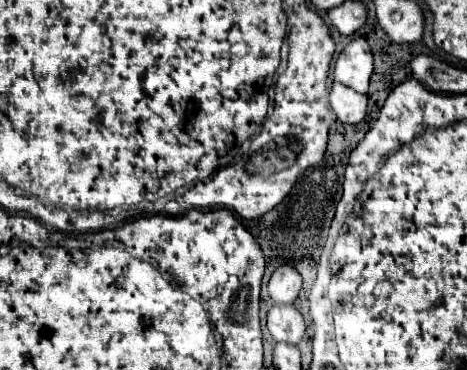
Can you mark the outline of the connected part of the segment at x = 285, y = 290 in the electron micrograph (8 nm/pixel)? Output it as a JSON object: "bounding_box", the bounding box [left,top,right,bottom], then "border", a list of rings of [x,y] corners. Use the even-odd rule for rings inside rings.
{"bounding_box":[268,265,302,303],"border":[[[280,265],[268,283],[268,291],[274,303],[294,303],[302,287],[302,277],[292,265]]]}

